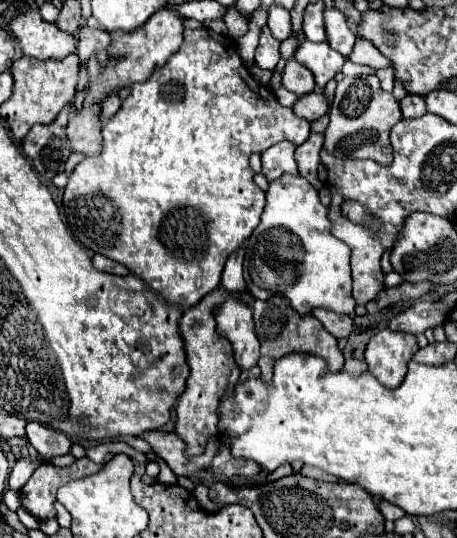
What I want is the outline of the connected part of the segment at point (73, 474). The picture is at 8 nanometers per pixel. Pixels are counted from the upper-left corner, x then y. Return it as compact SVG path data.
M86 456L74 460L74 464L70 464L66 468L56 468L52 464L42 464L42 466L36 468L32 478L20 490L22 506L32 516L36 516L38 520L56 518L56 508L54 508L56 488L66 484L66 482L70 482L70 480L74 480L74 478L82 478L82 476L94 474L100 468L102 466L94 464Z

